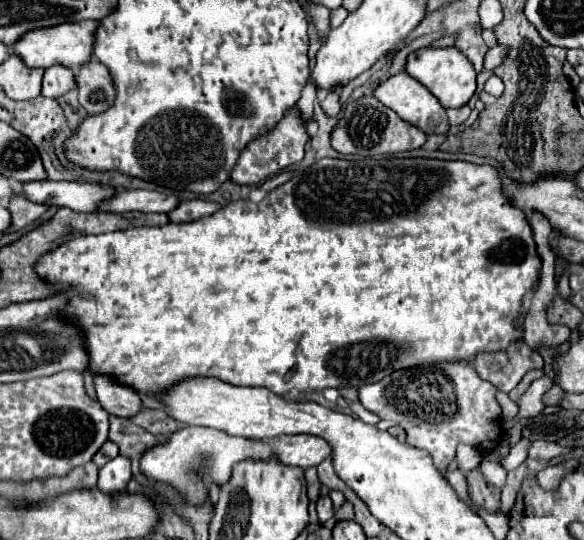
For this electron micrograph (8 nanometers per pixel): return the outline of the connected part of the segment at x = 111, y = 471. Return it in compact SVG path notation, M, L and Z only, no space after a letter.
M117 455L99 469L97 487L105 493L117 493L127 487L129 479L131 479L131 459L125 455Z

